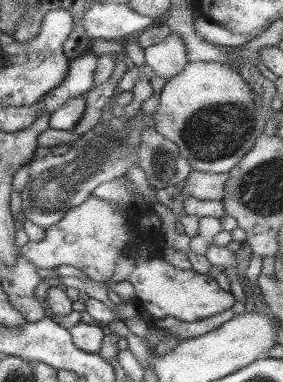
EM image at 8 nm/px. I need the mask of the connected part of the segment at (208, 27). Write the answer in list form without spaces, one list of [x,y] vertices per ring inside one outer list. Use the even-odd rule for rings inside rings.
[[[202,16],[195,18],[192,25],[200,39],[208,44],[226,45],[226,47],[228,45],[228,47],[236,49],[253,39],[253,35],[236,34],[223,25],[212,23]]]

